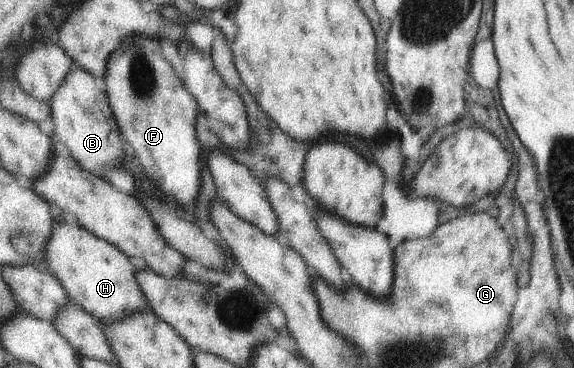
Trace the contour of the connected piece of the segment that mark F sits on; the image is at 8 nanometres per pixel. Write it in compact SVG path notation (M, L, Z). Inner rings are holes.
M134 35L119 46L107 64L106 83L108 102L114 115L117 127L124 134L124 143L134 152L140 162L146 178L158 187L166 197L172 197L175 206L184 214L192 217L198 202L202 183L207 183L206 165L202 166L200 156L203 148L197 137L197 114L199 112L195 98L185 89L177 73L164 58L161 45L155 40L140 38Z

